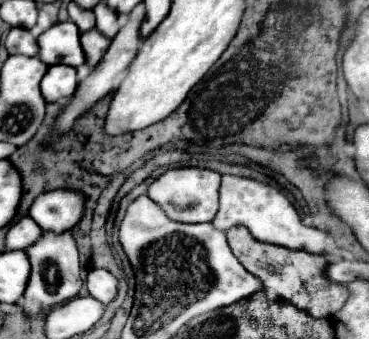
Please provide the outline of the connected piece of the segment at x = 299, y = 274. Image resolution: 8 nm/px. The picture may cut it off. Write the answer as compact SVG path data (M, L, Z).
M242 225L228 229L226 237L228 237L228 245L230 245L232 253L236 253L236 259L254 277L260 277L260 281L264 281L266 291L278 295L278 299L284 299L302 311L308 311L312 317L316 317L316 319L330 317L336 311L340 311L344 301L348 299L346 285L328 281L324 277L324 269L328 267L328 257L304 253L302 249L292 251L292 249L284 249L284 247L278 247L272 243L256 241L250 235L250 231Z

